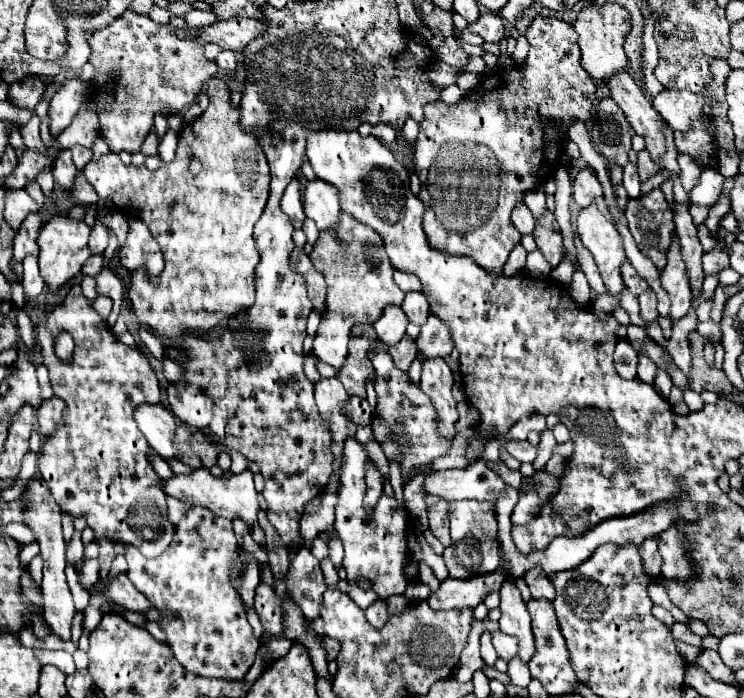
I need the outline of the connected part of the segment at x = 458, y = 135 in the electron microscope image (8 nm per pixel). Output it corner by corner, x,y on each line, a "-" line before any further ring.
536,16
526,30
530,42
524,64
514,68
496,68
480,84
462,96
458,104
426,104
420,122
420,134
414,144
414,168
420,176
420,200
426,206
424,232
430,244
442,252
470,256
486,272
502,272
510,250
520,244
520,232
510,220
510,212
522,202
524,192
544,184
560,166
562,128
592,118
596,86
580,66
578,32
566,20
556,16

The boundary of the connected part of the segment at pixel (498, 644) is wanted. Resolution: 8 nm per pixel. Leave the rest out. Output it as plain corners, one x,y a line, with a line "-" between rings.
500,630
492,632
492,644
498,652
498,658
502,658
504,662
510,662
518,654
518,640
514,640
514,636
508,636

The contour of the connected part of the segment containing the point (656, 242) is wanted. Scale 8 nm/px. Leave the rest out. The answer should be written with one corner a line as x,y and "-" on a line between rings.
652,190
640,198
630,198
626,204
628,228
638,248
656,264
658,270
666,266
666,252
670,236
674,234
672,208
662,190

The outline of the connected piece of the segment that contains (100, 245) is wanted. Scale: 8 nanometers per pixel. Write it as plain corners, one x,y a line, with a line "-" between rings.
96,218
94,226
90,230
90,242
88,242
92,254
102,254
106,250
106,246
108,246
108,240
110,240
108,226
100,218

